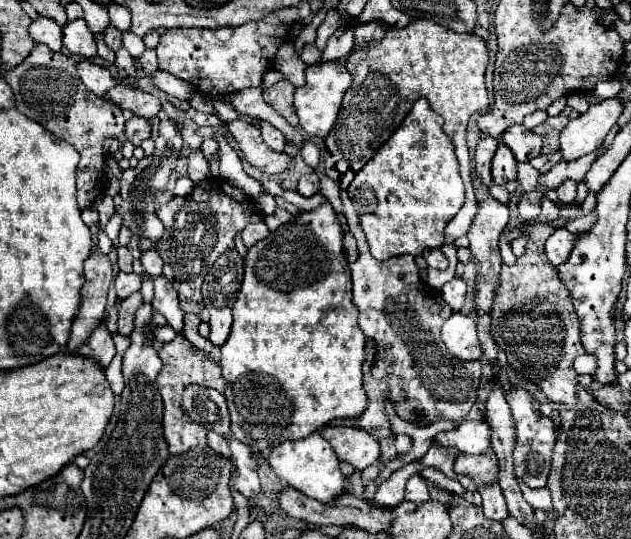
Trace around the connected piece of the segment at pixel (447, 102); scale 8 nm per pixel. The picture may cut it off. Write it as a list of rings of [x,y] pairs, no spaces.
[[[415,19],[407,27],[389,27],[381,41],[361,45],[349,53],[345,67],[353,75],[353,85],[343,97],[337,121],[325,139],[325,173],[341,189],[347,189],[355,173],[379,151],[391,133],[403,123],[415,99],[425,97],[445,119],[443,131],[451,137],[461,161],[461,175],[469,173],[469,149],[465,129],[469,117],[487,109],[485,69],[489,61],[487,45],[477,35],[453,33],[435,21]]]

